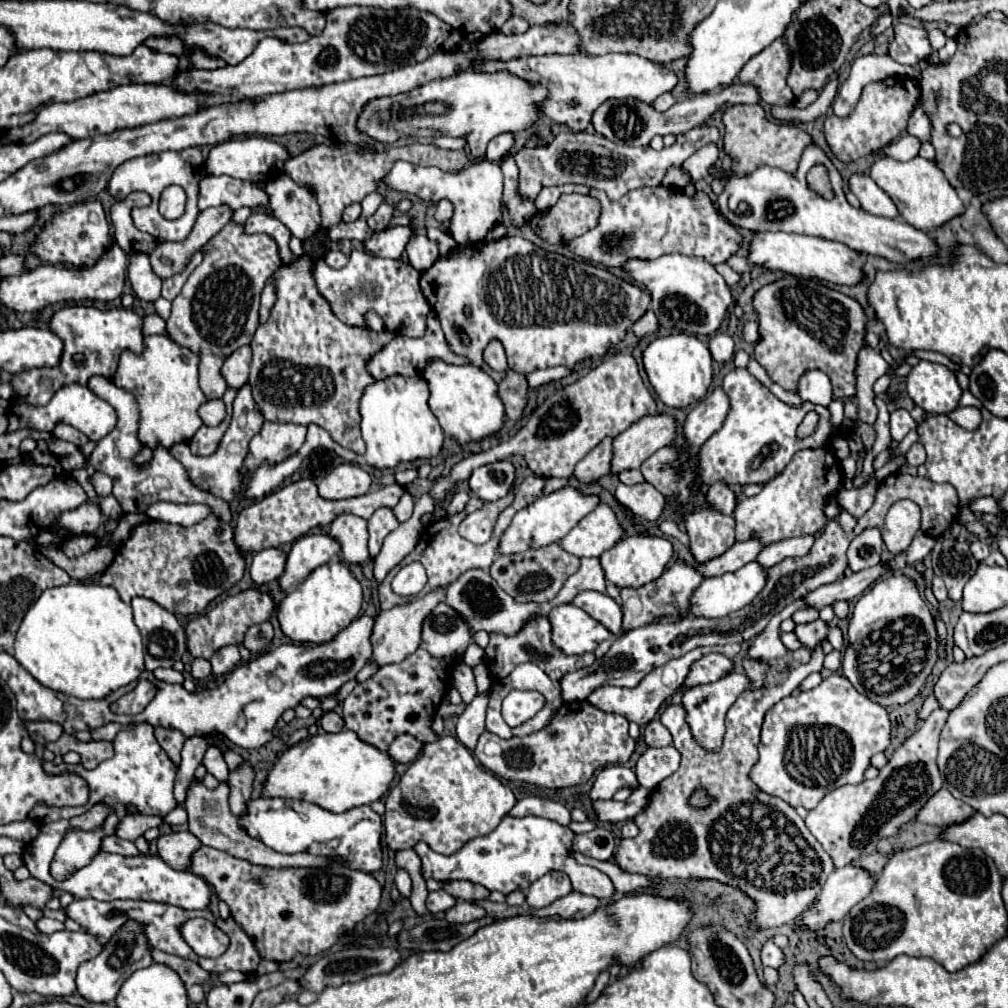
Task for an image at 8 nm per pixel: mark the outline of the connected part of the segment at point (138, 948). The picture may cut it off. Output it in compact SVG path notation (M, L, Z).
M127 922L103 948L103 952L87 962L83 962L77 970L77 992L89 1002L111 1002L115 1000L121 984L139 968L151 966L151 946L141 932L141 926L135 922Z

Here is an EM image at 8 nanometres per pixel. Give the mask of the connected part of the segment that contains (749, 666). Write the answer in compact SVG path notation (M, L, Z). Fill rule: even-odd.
M745 660L743 666L745 666L745 672L751 678L753 686L755 688L761 688L763 686L763 676L767 672L767 666L763 662L759 662L759 660Z

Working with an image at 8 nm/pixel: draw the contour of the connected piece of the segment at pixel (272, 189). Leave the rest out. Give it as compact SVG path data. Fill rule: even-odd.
M281 174L267 182L265 186L269 194L269 206L283 224L291 230L291 234L299 240L309 240L321 226L319 204L307 188L301 188L289 176Z

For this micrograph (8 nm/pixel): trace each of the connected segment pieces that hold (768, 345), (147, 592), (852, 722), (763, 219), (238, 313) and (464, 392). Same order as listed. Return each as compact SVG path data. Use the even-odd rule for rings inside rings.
M787 276L783 280L763 286L755 294L753 302L759 314L759 334L761 334L761 340L755 346L755 360L767 370L771 380L775 380L785 390L797 394L799 378L809 370L821 370L831 378L833 398L847 400L855 396L857 392L857 374L855 374L857 372L857 352L865 346L865 334L867 334L867 322L869 322L863 306L857 300L833 288L827 288L819 280Z
M207 516L203 522L199 522L191 528L183 528L177 524L149 520L141 526L137 526L131 532L129 540L125 540L121 544L113 564L101 576L101 584L113 586L119 592L121 600L127 604L131 602L133 596L143 596L143 598L157 602L159 606L163 606L165 610L169 610L173 614L201 614L201 612L205 612L205 608L209 606L211 600L215 600L217 596L227 592L235 582L239 582L243 578L243 574L245 574L245 556L237 548L235 540L233 540L233 528L227 522L223 522L215 516Z
M829 676L823 678L823 682L813 690L801 692L799 696L783 698L765 714L765 722L761 728L761 742L759 742L759 760L751 768L751 780L761 792L769 796L779 796L793 808L803 806L811 810L827 792L843 784L861 784L863 774L871 764L871 756L877 752L885 752L889 744L891 744L889 712L881 704L875 704L867 696L859 694L845 676ZM799 728L805 730L807 734L801 736L799 744L793 744L793 760L789 760L787 752L791 748L791 738L797 742L797 736L793 736L793 732L797 732ZM789 762L793 762L791 766L795 770L795 774L791 776L787 772Z
M815 144L805 148L799 170L793 174L783 172L779 168L771 168L771 166L761 166L745 178L737 178L729 172L729 182L723 194L717 198L717 206L721 214L733 226L753 230L753 232L781 232L783 230L783 232L819 236L825 240L843 242L857 252L871 254L871 256L883 256L899 264L909 264L913 260L931 260L939 256L939 244L927 232L921 232L919 228L905 224L905 220L881 218L861 208L853 208L843 194L843 180L837 168L827 158L827 154ZM817 164L823 164L829 172L831 188L835 194L833 200L825 200L821 194L811 190L807 184L807 172ZM729 200L731 202L739 200L739 204L747 206L747 212L733 212L733 208L729 206Z
M229 222L217 236L213 236L205 246L205 260L195 272L187 278L181 294L173 300L173 310L167 320L169 338L181 346L187 346L195 354L199 354L199 384L207 398L221 398L227 390L225 378L221 376L221 364L241 346L251 344L253 332L259 324L259 300L261 288L265 288L265 280L281 266L277 242L269 234L245 234L243 226Z
M435 360L427 366L423 378L429 384L431 412L437 416L443 432L451 436L459 446L469 442L481 442L483 438L497 434L505 422L505 406L497 396L497 382L473 364L453 366Z

